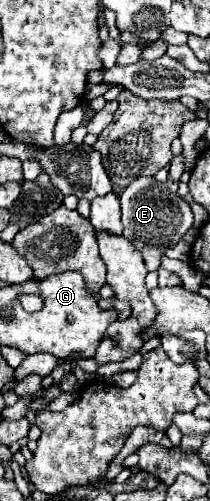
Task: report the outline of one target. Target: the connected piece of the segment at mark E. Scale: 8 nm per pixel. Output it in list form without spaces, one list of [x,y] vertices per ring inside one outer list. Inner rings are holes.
[[[138,177],[120,195],[124,237],[142,253],[146,269],[156,271],[160,267],[160,255],[164,249],[176,245],[182,235],[192,227],[192,211],[186,201],[176,193],[170,193],[166,183],[156,183],[154,177]]]

